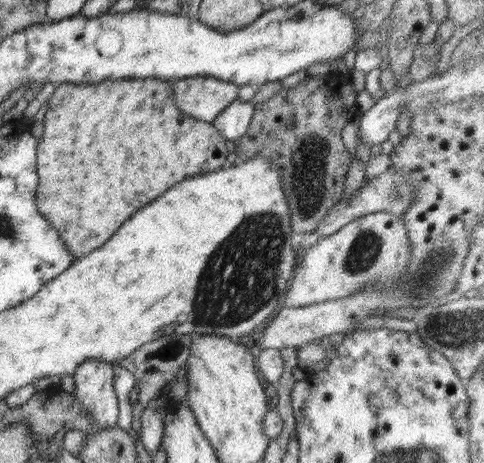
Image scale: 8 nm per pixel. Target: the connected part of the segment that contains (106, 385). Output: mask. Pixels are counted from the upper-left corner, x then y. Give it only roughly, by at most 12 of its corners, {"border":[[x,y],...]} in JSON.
{"border":[[83,361],[73,373],[77,401],[101,430],[118,421],[113,364]]}

